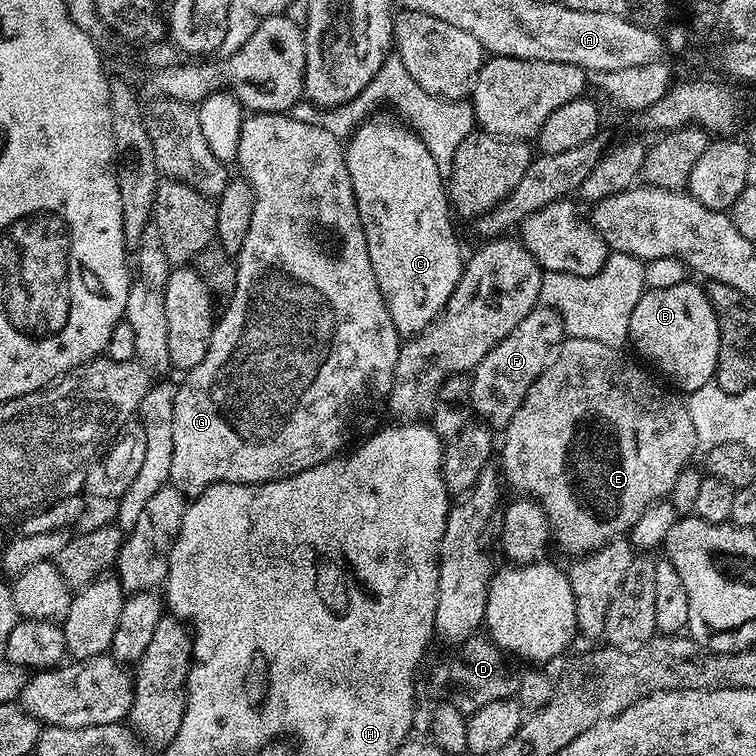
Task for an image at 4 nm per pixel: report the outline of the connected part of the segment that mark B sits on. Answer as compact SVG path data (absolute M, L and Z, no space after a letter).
M692 283L644 291L642 298L638 298L638 306L634 306L634 314L630 314L628 335L631 347L636 347L637 357L652 360L651 367L661 377L669 376L688 394L695 394L700 387L713 383L720 345L720 327L714 306L708 300L707 291Z

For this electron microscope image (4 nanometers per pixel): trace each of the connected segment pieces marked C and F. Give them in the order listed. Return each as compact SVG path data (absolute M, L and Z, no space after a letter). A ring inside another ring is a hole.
M373 114L363 124L356 125L355 132L347 137L344 157L362 218L362 230L366 234L366 246L370 250L370 266L374 266L374 278L382 290L396 331L407 338L421 332L427 324L433 324L443 312L454 286L458 286L466 256L460 253L460 244L452 230L454 216L450 211L446 182L438 174L434 154L426 150L426 142L422 142L403 120L392 114L380 115Z
M538 306L502 342L478 362L478 366L471 373L472 382L472 406L471 411L476 412L481 421L487 423L493 430L503 430L508 427L510 418L522 406L530 386L546 370L546 366L552 361L561 344L566 339L564 323L555 308Z

